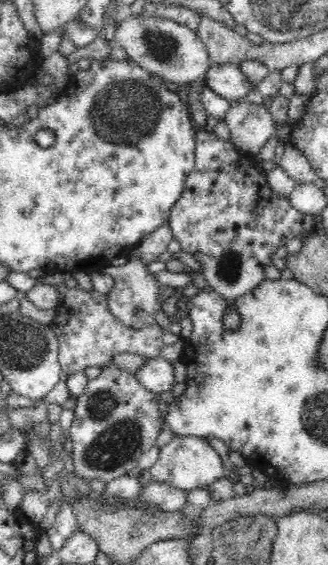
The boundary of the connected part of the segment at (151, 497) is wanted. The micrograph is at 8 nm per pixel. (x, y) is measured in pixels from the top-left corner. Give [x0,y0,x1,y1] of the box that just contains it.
[139,482,187,511]

